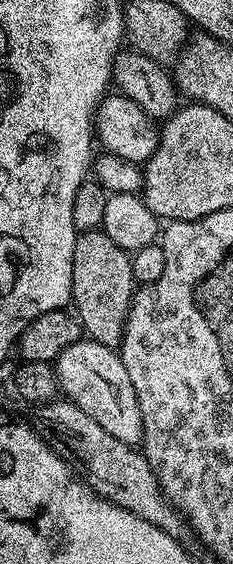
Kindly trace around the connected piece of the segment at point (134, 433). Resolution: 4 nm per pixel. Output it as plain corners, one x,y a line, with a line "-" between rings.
80,340
69,344
59,357
53,362
58,389
66,401
71,402
74,406
79,406
81,412
89,412
109,436
121,440
125,444
138,447
143,441
143,417
141,408
137,404
137,392
133,392
133,383
129,381
129,372
125,372
125,364
120,360
118,353
112,347
92,342
90,340

